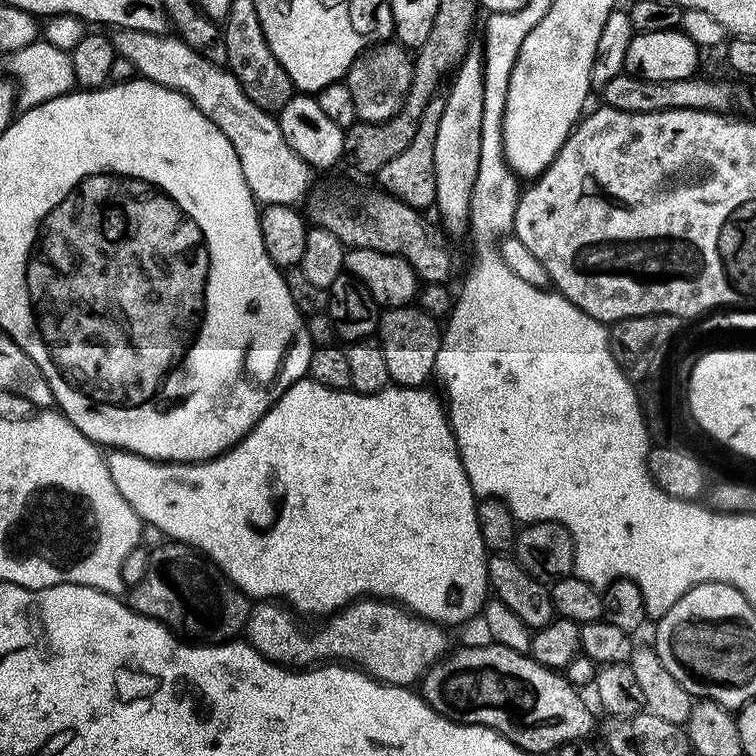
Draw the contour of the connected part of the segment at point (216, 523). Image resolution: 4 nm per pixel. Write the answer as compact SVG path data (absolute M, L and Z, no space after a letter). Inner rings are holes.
M307 378L297 380L272 403L271 410L233 448L221 452L214 459L195 464L178 464L147 460L145 456L133 452L112 450L106 456L110 478L114 478L118 494L122 494L126 502L130 502L143 523L153 523L164 532L169 541L187 544L189 548L203 554L249 598L260 602L281 600L297 613L305 612L308 616L321 616L320 618L327 618L339 612L354 600L383 598L415 612L425 620L431 620L433 624L464 624L471 616L479 617L489 599L489 557L482 542L482 534L478 530L478 497L472 491L470 478L466 478L466 470L460 461L460 451L452 433L452 425L448 422L445 405L437 393L436 397L434 393L427 392L428 390L424 386L389 386L374 396L365 396L363 392L351 390L339 392Z

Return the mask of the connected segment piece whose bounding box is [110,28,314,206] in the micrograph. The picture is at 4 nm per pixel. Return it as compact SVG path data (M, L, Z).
M118 28L110 39L115 55L134 62L137 73L145 80L181 92L194 102L222 134L234 146L246 186L250 186L253 196L261 205L291 204L299 205L299 200L308 192L312 184L313 169L286 142L280 129L279 119L273 113L263 112L242 90L242 86L232 77L227 67L202 58L190 46L186 46L172 34L150 34L142 30Z

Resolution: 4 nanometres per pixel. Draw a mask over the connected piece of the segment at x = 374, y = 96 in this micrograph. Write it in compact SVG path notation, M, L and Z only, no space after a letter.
M381 42L365 48L360 53L360 57L350 66L346 77L346 83L353 94L357 121L377 124L398 114L410 90L413 63L409 49L399 42Z

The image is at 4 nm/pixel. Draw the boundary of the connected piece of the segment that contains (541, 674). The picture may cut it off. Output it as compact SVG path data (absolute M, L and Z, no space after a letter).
M485 642L485 644L472 644L469 648L460 648L449 651L444 659L437 662L429 672L424 673L418 684L419 695L423 696L429 706L438 714L442 714L447 720L457 720L460 724L480 724L484 728L492 728L498 734L502 734L510 742L514 742L522 750L526 750L529 754L536 752L548 752L556 750L561 744L568 743L574 739L582 739L591 737L592 732L592 712L584 705L584 700L579 691L568 683L567 679L559 671L542 666L538 661L532 659L527 652L519 652L518 650L510 650L501 644Z

